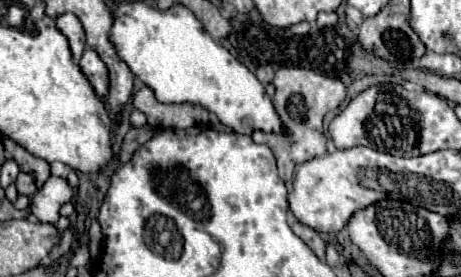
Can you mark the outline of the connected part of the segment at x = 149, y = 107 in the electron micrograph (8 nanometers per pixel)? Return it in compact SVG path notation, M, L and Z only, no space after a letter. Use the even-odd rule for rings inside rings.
M143 87L133 95L133 105L145 113L147 123L157 127L193 127L193 125L207 125L207 109L193 103L179 103L179 105L165 105L159 103L149 91Z

